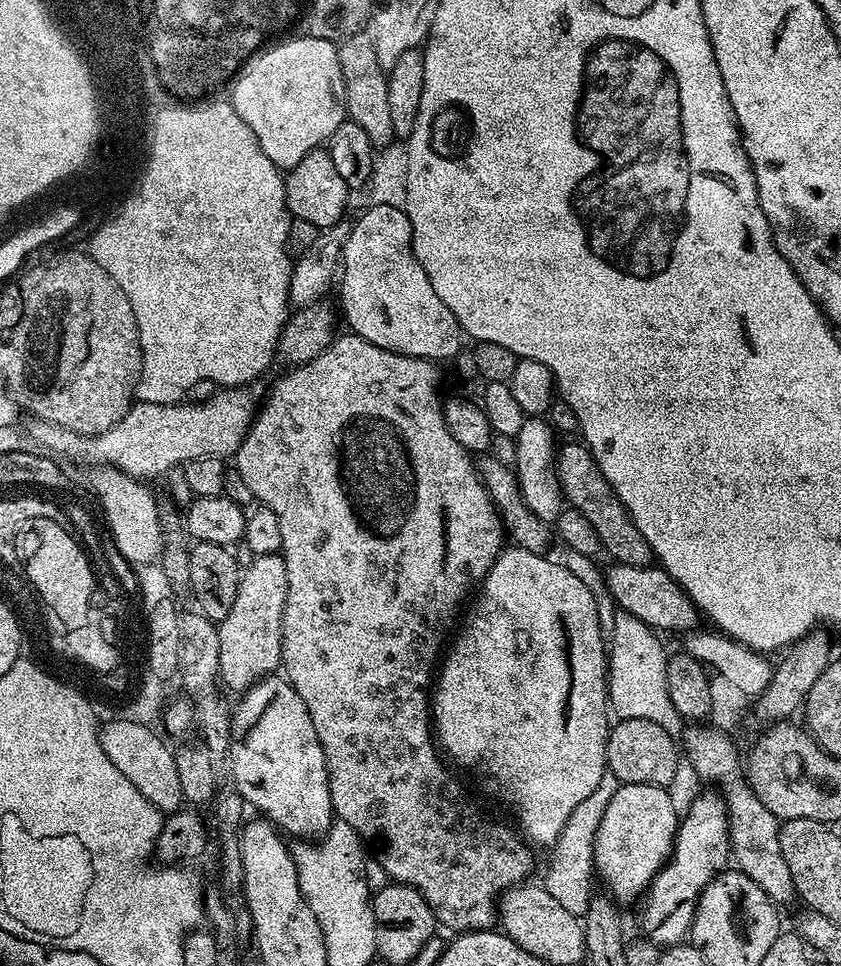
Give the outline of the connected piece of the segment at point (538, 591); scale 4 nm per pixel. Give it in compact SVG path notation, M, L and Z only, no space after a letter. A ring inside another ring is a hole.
M508 546L501 551L500 556L497 560L492 563L492 569L490 569L485 575L482 583L479 585L480 597L476 600L476 609L472 612L472 617L468 620L468 625L460 632L460 637L456 640L456 645L447 652L442 660L442 667L439 669L438 675L434 680L434 691L430 696L430 715L432 718L432 727L434 729L434 740L437 745L442 749L443 755L447 757L449 761L457 769L465 768L468 772L473 772L476 776L481 776L482 779L488 783L488 788L497 796L500 800L505 800L506 803L512 807L512 812L514 815L520 819L519 831L522 833L523 839L527 841L529 845L535 846L537 849L543 848L543 850L548 850L555 843L556 839L562 834L562 828L566 826L566 820L570 818L570 814L573 813L575 809L587 797L589 797L595 789L598 787L598 782L601 781L601 777L604 771L608 770L608 759L606 758L606 742L608 741L608 730L610 727L610 705L609 705L609 694L608 694L608 659L609 653L606 651L606 632L600 629L600 612L596 609L596 600L592 597L592 592L571 572L568 568L563 568L560 564L555 564L552 560L547 560L547 555L531 552L525 548L519 546Z

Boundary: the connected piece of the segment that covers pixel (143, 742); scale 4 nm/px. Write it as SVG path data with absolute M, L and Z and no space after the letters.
M131 722L112 723L112 727L108 727L107 732L104 732L103 747L107 749L106 758L110 758L111 761L116 761L118 770L122 770L122 774L126 774L126 778L130 778L130 782L134 782L134 786L138 786L142 798L149 800L162 814L181 811L182 805L185 803L185 798L182 794L182 782L178 779L176 752L171 743L163 741L159 737L155 727L148 727Z

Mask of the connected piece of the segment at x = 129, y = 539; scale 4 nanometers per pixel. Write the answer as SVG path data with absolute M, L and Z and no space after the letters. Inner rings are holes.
M100 466L93 472L96 472L92 476L95 499L103 505L104 515L112 517L113 532L118 533L116 540L120 541L121 547L131 548L134 556L141 559L143 564L155 563L161 555L162 538L159 528L160 506L148 489L151 487L111 466Z

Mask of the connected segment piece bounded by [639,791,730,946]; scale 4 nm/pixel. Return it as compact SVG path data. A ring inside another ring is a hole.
M715 791L704 792L692 805L688 808L688 813L683 813L682 819L679 821L676 830L676 844L672 848L672 854L668 857L668 863L661 868L660 873L652 879L652 883L648 885L642 899L639 901L640 904L640 928L653 940L656 944L664 944L660 946L675 946L685 939L692 931L692 919L696 913L696 901L700 899L700 892L706 885L708 885L715 876L720 875L721 872L725 871L730 864L730 841L728 838L728 807L724 805L723 795L717 794Z

